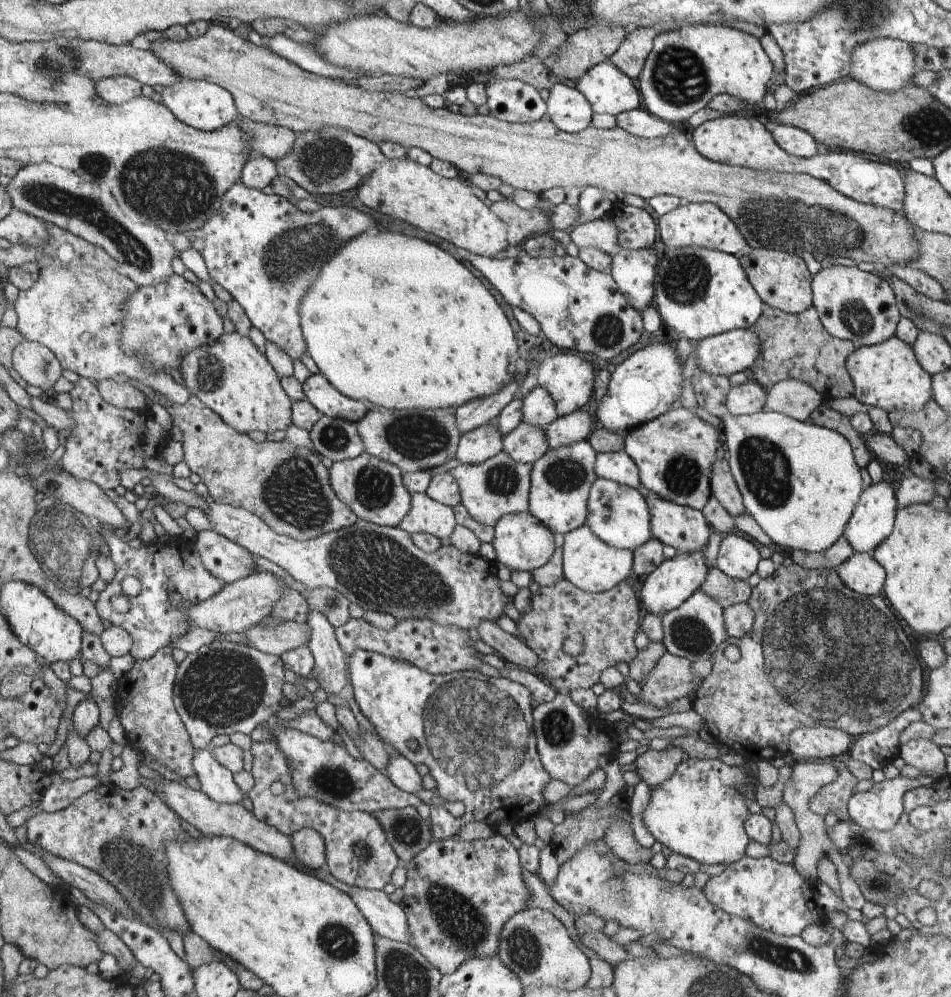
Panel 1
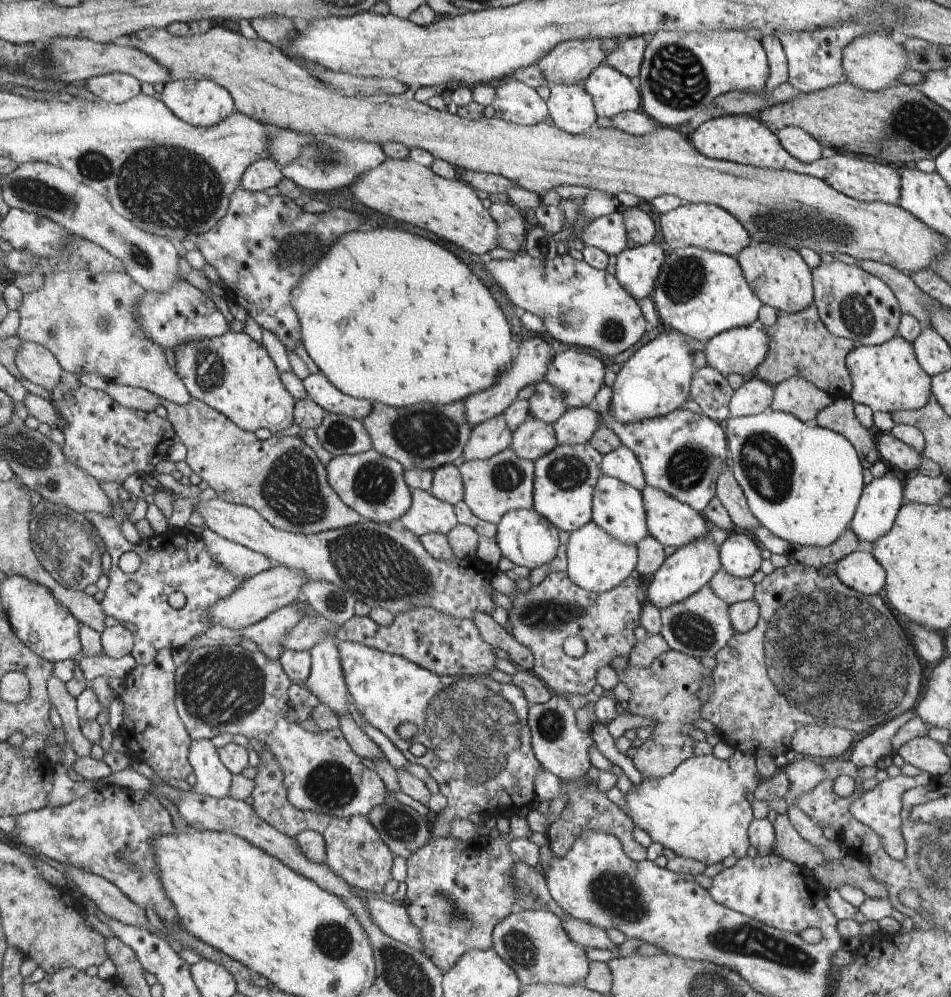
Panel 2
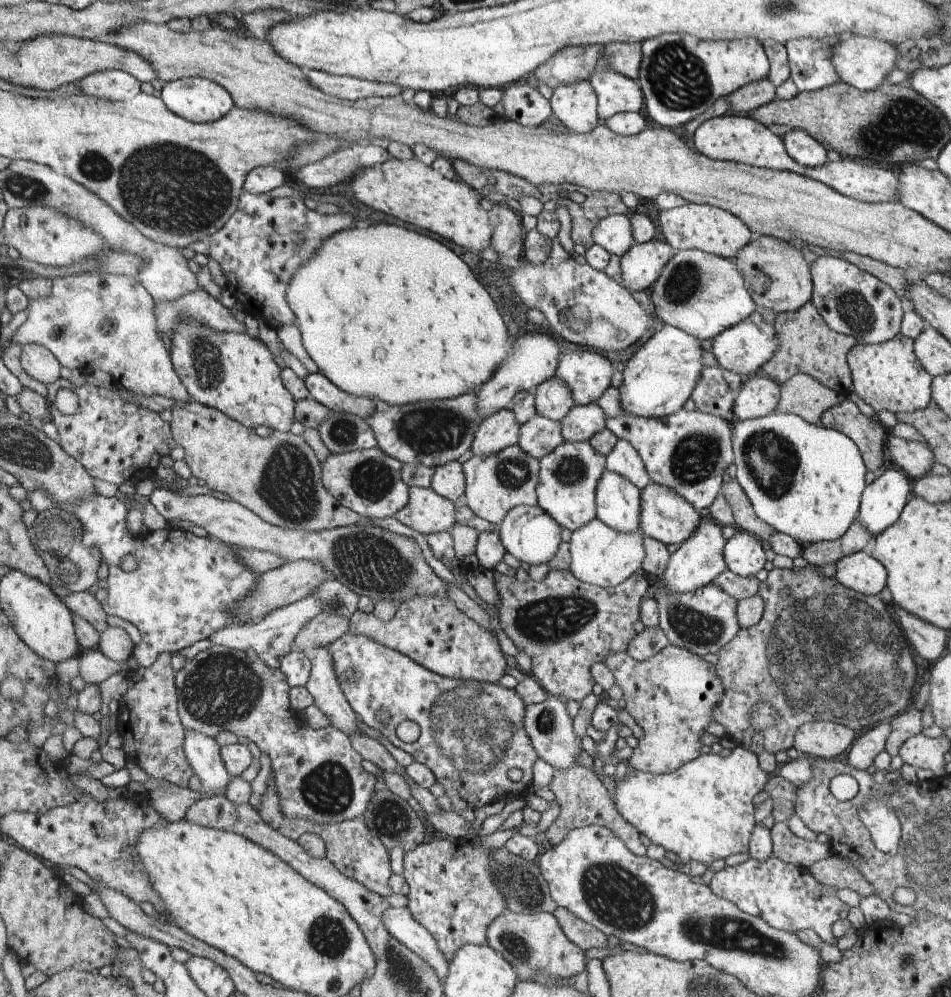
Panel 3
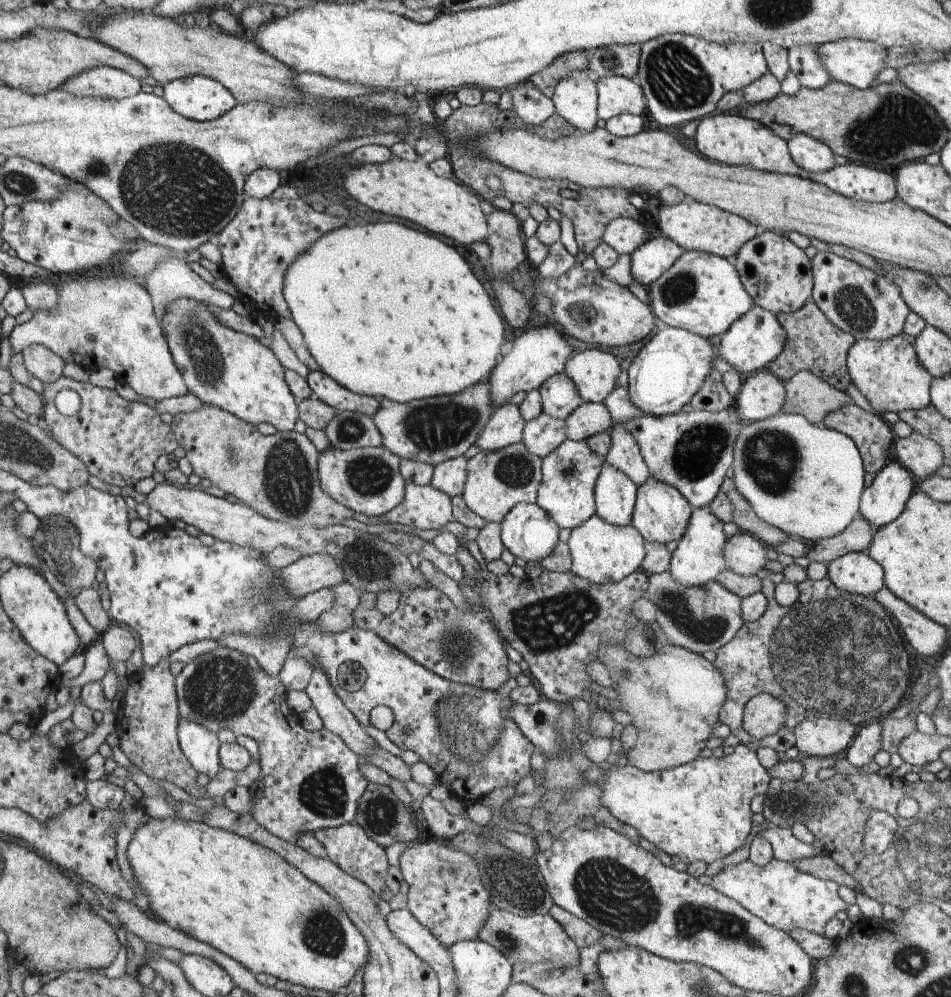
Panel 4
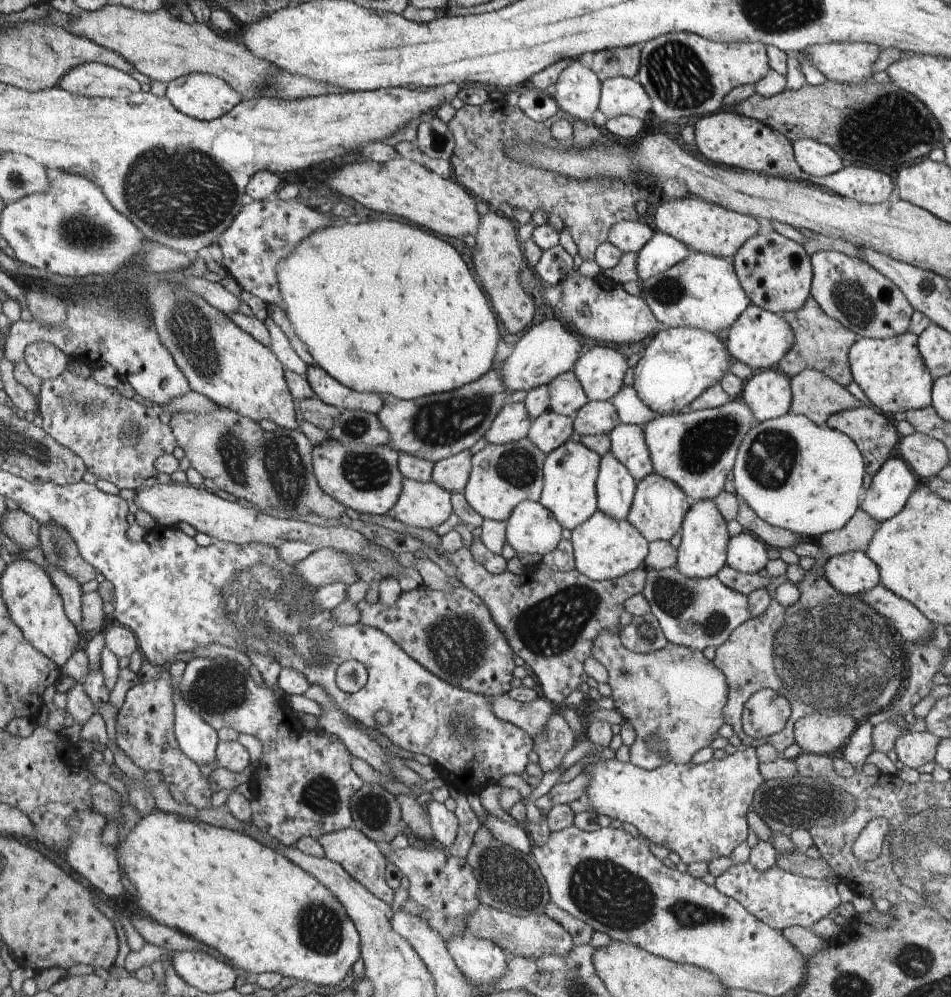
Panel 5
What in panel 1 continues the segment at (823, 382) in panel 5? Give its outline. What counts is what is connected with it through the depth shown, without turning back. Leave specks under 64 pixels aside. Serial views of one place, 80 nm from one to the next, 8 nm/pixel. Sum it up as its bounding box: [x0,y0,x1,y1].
[764,379,825,422]

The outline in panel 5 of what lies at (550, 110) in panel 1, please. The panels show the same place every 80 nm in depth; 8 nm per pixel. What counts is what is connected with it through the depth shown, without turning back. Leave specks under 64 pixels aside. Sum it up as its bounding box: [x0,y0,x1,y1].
[553,59,601,123]

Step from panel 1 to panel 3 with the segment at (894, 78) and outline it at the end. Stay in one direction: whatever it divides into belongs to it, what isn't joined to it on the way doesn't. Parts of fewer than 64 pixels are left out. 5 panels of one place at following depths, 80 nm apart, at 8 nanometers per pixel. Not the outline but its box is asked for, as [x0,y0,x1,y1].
[831,37,897,91]

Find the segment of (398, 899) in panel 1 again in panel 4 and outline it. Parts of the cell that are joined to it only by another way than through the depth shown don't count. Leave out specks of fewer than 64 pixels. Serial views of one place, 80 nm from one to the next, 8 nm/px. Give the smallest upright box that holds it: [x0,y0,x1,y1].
[399,838,494,949]

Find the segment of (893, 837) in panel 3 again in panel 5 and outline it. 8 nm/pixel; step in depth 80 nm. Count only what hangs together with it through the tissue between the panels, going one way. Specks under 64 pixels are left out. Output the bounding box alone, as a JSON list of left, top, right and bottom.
[852,819,890,862]

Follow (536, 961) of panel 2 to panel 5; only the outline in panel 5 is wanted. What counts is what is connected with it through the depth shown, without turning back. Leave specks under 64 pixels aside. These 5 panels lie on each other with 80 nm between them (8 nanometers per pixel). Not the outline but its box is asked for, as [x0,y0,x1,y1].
[466,902,574,957]

